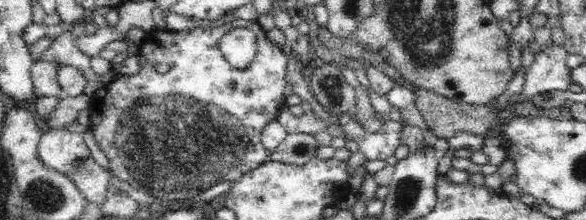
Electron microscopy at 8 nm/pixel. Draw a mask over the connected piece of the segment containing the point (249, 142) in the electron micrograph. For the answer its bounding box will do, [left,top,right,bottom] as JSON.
[89,18,287,200]

